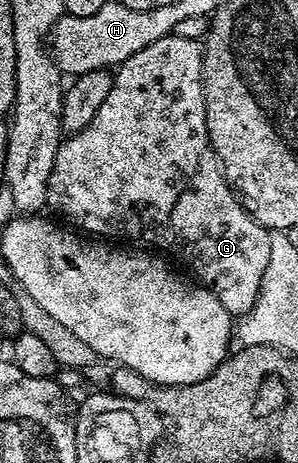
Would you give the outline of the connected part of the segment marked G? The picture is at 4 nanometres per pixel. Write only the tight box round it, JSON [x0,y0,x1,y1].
[46,34,270,316]

